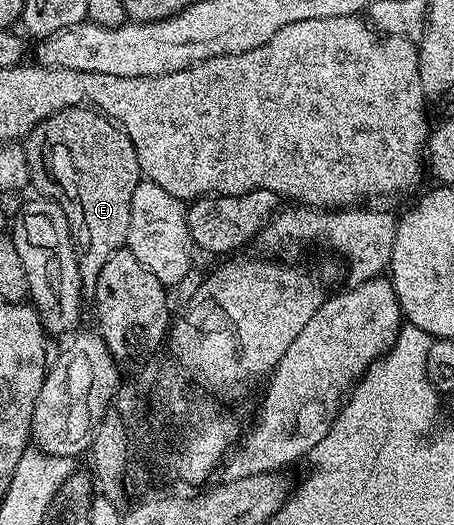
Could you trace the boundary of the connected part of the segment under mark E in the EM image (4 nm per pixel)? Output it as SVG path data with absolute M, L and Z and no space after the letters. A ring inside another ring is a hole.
M90 106L54 112L27 133L25 147L31 184L40 197L61 206L69 222L83 291L94 293L101 266L127 243L133 190L141 179L137 150L118 124Z

